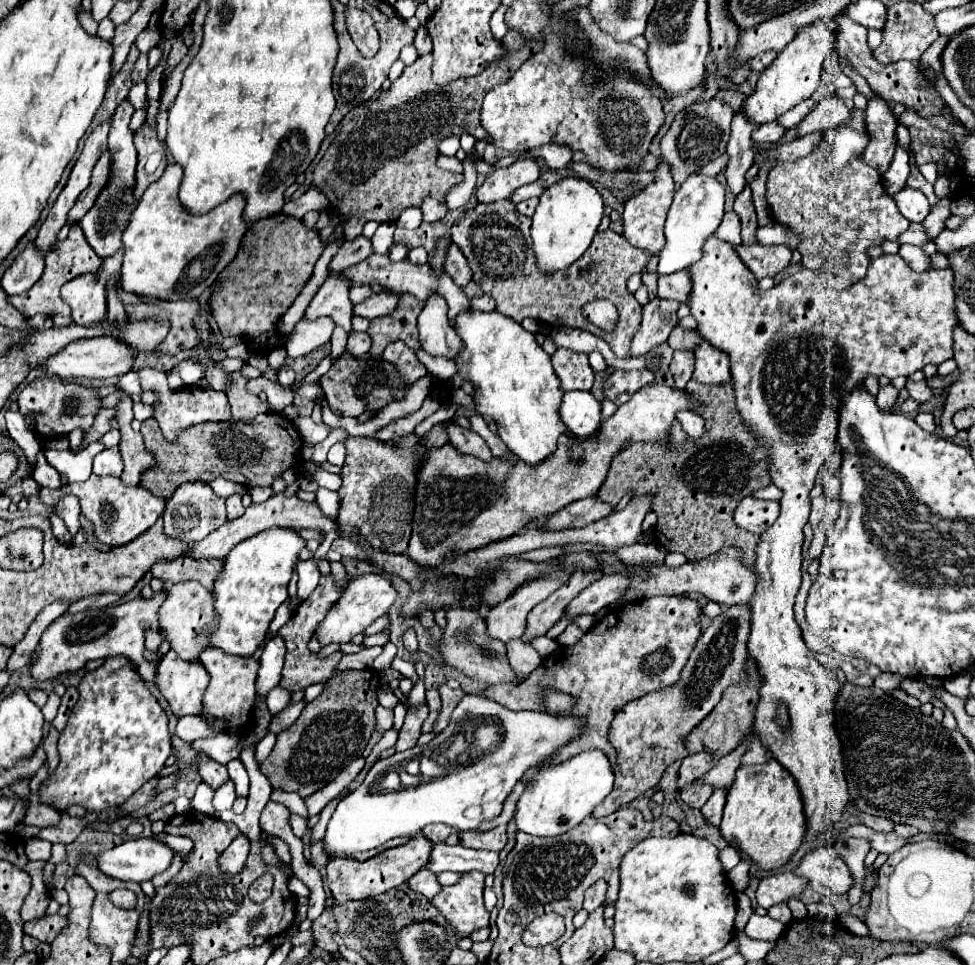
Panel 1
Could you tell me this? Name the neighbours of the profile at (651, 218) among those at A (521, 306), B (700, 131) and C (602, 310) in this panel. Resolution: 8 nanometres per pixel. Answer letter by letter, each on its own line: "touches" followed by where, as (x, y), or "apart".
A: touches (635, 246)
B: touches (669, 166)
C: apart

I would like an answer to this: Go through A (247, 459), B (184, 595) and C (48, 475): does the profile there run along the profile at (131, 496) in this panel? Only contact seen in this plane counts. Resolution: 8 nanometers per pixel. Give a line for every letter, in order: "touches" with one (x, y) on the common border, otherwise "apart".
A: touches (151, 492)
B: apart
C: touches (50, 488)

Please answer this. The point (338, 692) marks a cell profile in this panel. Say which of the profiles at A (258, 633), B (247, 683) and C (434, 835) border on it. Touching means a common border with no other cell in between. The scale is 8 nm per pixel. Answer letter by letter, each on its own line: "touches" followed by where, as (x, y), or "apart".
A: apart
B: apart
C: apart

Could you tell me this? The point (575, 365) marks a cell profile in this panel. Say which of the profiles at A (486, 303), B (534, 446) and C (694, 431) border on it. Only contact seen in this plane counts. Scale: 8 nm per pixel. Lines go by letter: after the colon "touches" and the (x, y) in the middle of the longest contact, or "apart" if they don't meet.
A: apart
B: touches (555, 374)
C: apart

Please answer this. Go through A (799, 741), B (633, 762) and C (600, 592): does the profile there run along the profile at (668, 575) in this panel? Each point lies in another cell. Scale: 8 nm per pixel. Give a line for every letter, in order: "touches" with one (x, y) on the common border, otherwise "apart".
A: touches (757, 583)
B: touches (736, 604)
C: touches (628, 585)

